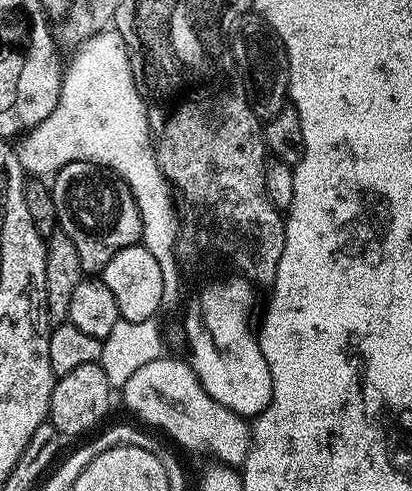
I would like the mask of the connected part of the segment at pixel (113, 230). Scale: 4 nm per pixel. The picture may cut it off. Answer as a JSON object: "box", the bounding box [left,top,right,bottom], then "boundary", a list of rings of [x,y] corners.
{"box":[50,160,142,273],"boundary":[[[81,160],[70,162],[56,173],[50,187],[59,231],[65,232],[70,242],[74,242],[84,273],[103,273],[114,254],[139,241],[142,222],[132,195],[123,180],[99,164]]]}

